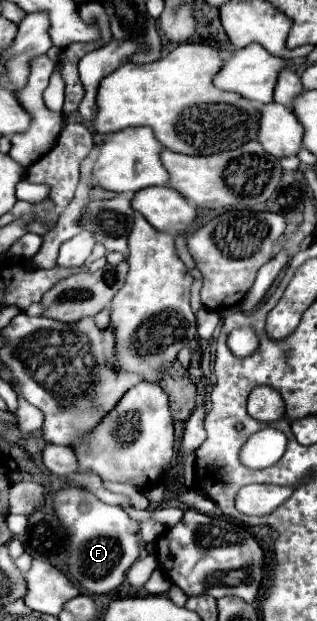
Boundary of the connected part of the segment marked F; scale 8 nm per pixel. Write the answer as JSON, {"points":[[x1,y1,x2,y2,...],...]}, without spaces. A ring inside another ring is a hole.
{"points":[[66,488,56,492,54,510,70,536,68,572,72,580,80,584,82,590,94,594,116,590,124,582,126,570,140,556,140,542,136,538,140,524,134,522,124,508,104,504,92,492,80,488]]}

